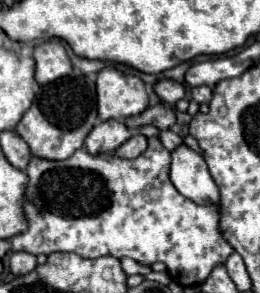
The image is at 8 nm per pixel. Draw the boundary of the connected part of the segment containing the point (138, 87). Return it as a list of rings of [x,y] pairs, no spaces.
[[[104,68],[96,80],[100,120],[126,120],[148,108],[148,92],[140,78],[122,74],[116,68]]]

